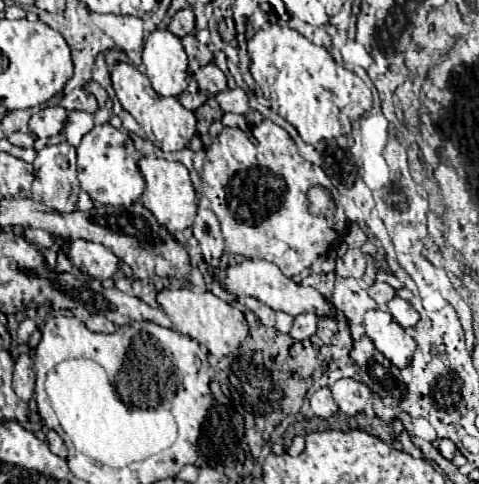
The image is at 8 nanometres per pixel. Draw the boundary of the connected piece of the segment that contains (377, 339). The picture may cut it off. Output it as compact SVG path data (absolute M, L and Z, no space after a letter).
M368 311L364 315L366 335L372 339L376 349L398 369L410 365L416 353L416 341L408 335L388 311Z

